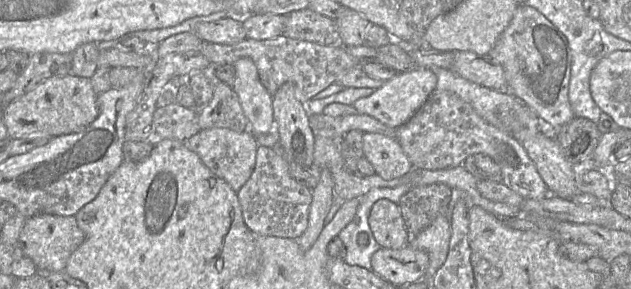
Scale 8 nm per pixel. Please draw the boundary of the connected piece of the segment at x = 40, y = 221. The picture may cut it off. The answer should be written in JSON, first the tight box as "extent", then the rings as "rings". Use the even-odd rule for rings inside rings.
{"extent":[17,214,85,272],"rings":[[[37,214],[26,219],[17,245],[32,259],[39,272],[60,272],[65,270],[69,257],[85,238],[75,216]]]}

